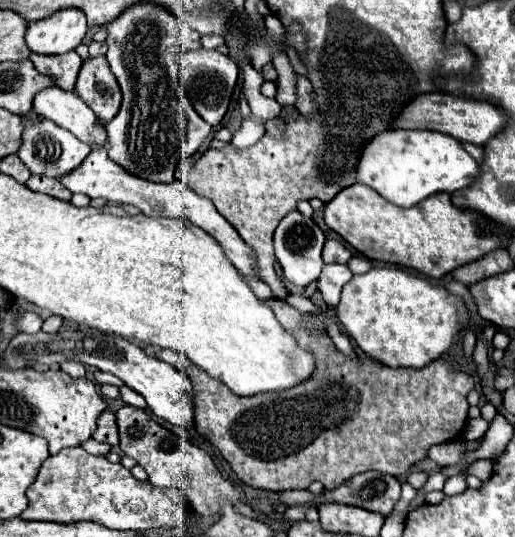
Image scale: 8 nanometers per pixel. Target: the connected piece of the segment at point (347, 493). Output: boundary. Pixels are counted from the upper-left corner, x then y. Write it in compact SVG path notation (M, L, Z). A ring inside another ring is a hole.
M364 472L350 478L344 486L332 490L324 502L358 504L370 512L380 512L384 518L392 514L400 500L400 482L390 474Z

